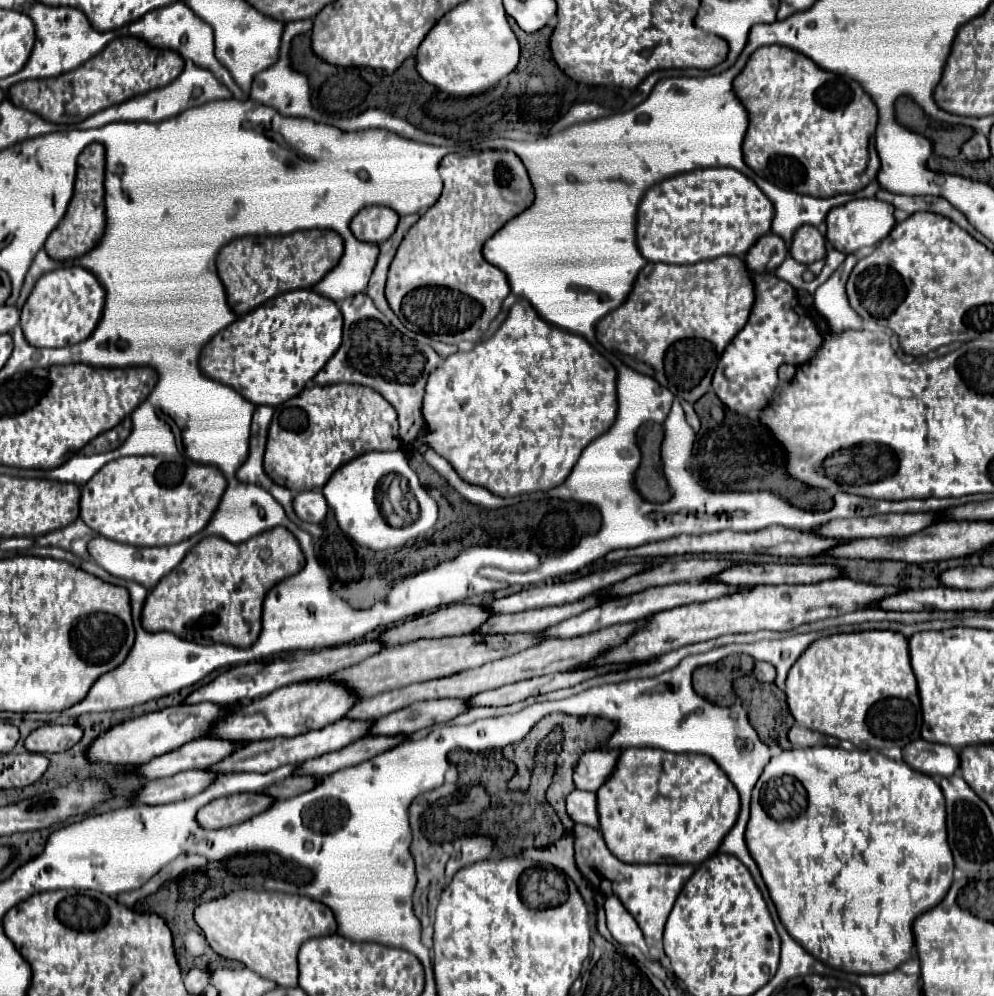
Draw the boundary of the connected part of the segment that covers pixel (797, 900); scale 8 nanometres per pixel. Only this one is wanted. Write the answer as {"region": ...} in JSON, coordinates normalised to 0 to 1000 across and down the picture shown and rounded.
{"region":[[[820,749],[820,751],[796,751],[786,755],[784,759],[776,761],[770,769],[764,785],[760,787],[756,799],[756,821],[752,827],[752,851],[756,853],[756,861],[760,861],[766,880],[774,892],[774,898],[780,906],[784,922],[792,936],[822,964],[850,974],[858,978],[890,978],[910,964],[916,962],[919,954],[919,936],[916,928],[929,916],[941,912],[953,898],[959,886],[959,859],[953,847],[953,833],[951,833],[951,801],[943,785],[937,779],[925,777],[916,773],[908,763],[896,763],[887,756],[876,753],[868,755],[865,752],[846,753],[834,749]]]}

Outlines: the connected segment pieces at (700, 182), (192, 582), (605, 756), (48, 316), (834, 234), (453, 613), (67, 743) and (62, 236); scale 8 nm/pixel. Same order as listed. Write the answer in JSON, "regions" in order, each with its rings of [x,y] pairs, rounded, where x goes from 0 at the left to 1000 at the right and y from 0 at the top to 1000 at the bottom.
{"regions":[[[[705,169],[657,185],[641,209],[639,239],[647,259],[701,265],[721,257],[749,257],[776,231],[778,205],[756,179],[737,169]]],[[[285,528],[273,530],[255,538],[244,546],[232,546],[220,538],[204,540],[180,568],[170,574],[150,596],[144,606],[142,627],[148,635],[174,635],[184,643],[196,647],[230,647],[236,651],[251,651],[263,635],[263,610],[267,596],[285,580],[299,576],[307,568],[307,558],[293,534]]],[[[597,753],[597,755],[589,755],[580,769],[578,769],[578,789],[582,793],[595,793],[601,795],[603,789],[613,781],[613,777],[619,771],[619,765],[623,761],[623,753]]],[[[69,267],[69,269],[57,269],[47,275],[43,275],[31,297],[27,299],[23,311],[21,311],[21,329],[25,335],[25,341],[35,349],[63,349],[67,345],[77,345],[88,341],[104,311],[106,303],[106,291],[98,283],[98,279],[81,269],[81,267]]],[[[860,199],[848,207],[836,209],[830,223],[832,223],[832,243],[842,249],[848,255],[856,255],[868,247],[880,247],[884,241],[888,241],[900,227],[898,219],[898,207],[892,203],[886,203],[882,199]]],[[[454,606],[430,618],[415,620],[411,624],[399,627],[383,635],[381,645],[385,645],[385,649],[399,649],[403,645],[415,645],[422,641],[448,641],[458,637],[472,637],[490,620],[492,616],[484,608]]],[[[43,729],[33,733],[25,741],[25,751],[29,755],[41,755],[41,757],[53,757],[53,755],[65,755],[73,747],[81,743],[84,735],[77,729]]],[[[90,145],[77,161],[77,181],[75,195],[69,203],[67,215],[49,235],[45,243],[45,253],[53,261],[69,261],[88,255],[104,237],[106,227],[106,209],[104,209],[104,177],[106,177],[106,149],[102,145]]]]}

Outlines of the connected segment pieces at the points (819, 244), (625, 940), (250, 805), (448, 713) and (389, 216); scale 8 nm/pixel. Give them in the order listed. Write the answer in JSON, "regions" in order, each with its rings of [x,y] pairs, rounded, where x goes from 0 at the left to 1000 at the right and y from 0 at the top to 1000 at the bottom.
{"regions":[[[[804,227],[794,247],[794,255],[806,265],[816,265],[830,259],[830,237],[820,227]]],[[[611,900],[609,902],[609,916],[611,916],[611,932],[615,936],[615,940],[625,948],[625,950],[631,950],[631,948],[637,948],[641,950],[647,958],[651,958],[651,948],[647,944],[647,938],[639,926],[639,922],[635,922],[635,918],[627,912],[627,908],[617,902],[617,900]]],[[[259,795],[224,799],[224,801],[210,805],[208,809],[204,809],[198,815],[198,823],[200,823],[200,829],[204,829],[208,833],[236,829],[236,827],[242,827],[248,821],[265,815],[273,807],[275,807],[275,803],[271,799],[265,799]]],[[[430,703],[418,705],[401,715],[385,719],[377,723],[369,735],[369,739],[401,739],[415,737],[424,731],[446,727],[464,717],[462,713],[470,713],[468,703]]],[[[373,207],[373,209],[365,209],[355,219],[351,229],[359,241],[383,245],[397,233],[399,223],[401,223],[401,217],[393,209]]]]}

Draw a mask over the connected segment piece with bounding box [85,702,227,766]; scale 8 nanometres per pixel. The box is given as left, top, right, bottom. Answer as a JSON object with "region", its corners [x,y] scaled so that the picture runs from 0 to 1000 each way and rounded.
{"region":[[[198,707],[198,709],[170,709],[160,715],[144,717],[132,723],[126,723],[118,729],[112,729],[108,735],[100,737],[92,749],[86,753],[86,761],[96,767],[114,767],[114,769],[132,769],[132,767],[146,767],[148,763],[172,755],[196,741],[204,741],[216,723],[224,721],[228,713],[218,707]]]}

